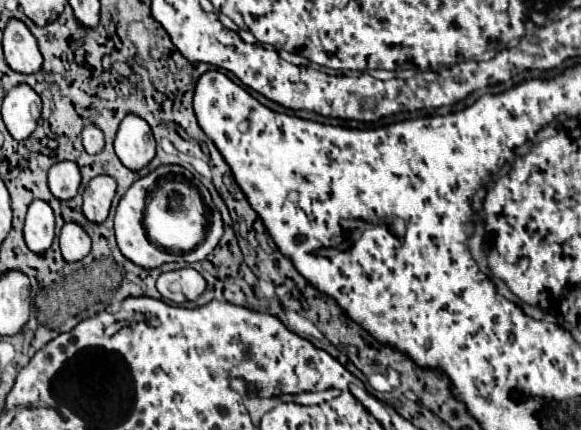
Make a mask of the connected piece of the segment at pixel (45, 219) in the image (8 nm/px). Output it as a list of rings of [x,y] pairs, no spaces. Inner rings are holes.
[[[32,201],[24,223],[24,239],[30,251],[44,253],[54,241],[54,213],[46,201]]]

